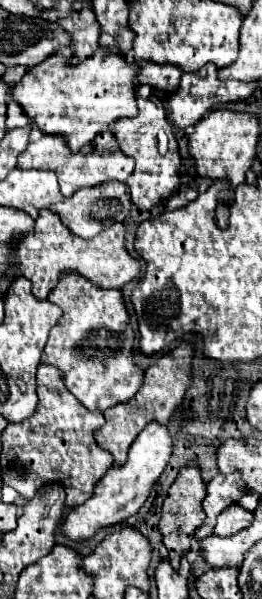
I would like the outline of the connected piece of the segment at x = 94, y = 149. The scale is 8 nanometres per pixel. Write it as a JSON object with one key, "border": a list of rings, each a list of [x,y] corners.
{"border":[[[111,130],[99,132],[97,138],[93,142],[89,142],[85,148],[81,148],[81,152],[77,152],[77,154],[69,152],[69,148],[65,148],[65,140],[61,142],[59,136],[43,136],[41,140],[27,146],[27,150],[19,156],[17,168],[55,172],[59,178],[63,196],[73,196],[73,192],[77,192],[79,188],[91,188],[91,186],[99,186],[99,184],[105,184],[111,180],[125,182],[127,176],[133,172],[133,160],[121,152],[117,140],[111,134],[113,134]]]}

